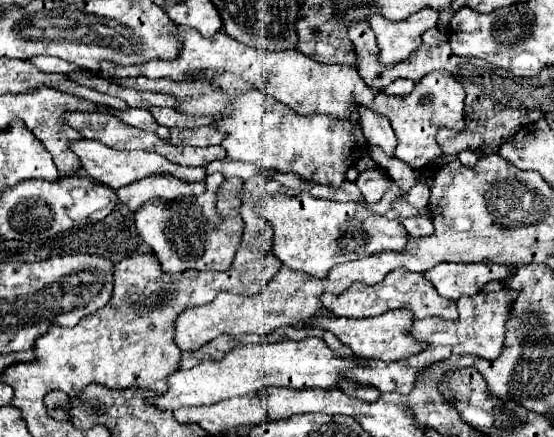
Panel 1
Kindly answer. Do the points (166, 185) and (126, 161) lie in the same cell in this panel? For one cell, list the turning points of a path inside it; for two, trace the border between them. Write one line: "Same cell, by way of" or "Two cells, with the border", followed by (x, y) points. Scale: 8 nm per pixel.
Two cells, with the border (116, 191), (122, 186), (127, 186), (132, 182), (137, 182), (142, 180), (142, 178), (153, 175), (170, 175), (184, 182), (204, 182)

